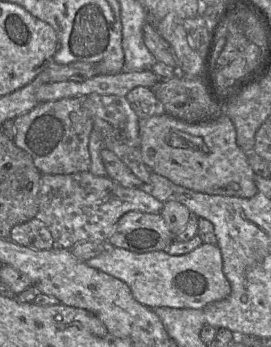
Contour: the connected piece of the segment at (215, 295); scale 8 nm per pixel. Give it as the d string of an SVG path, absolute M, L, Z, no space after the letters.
M203 243L191 252L172 256L166 251L136 253L109 247L101 255L85 261L97 270L128 285L136 301L150 308L200 309L229 296L231 286L223 274L223 262L218 245Z

